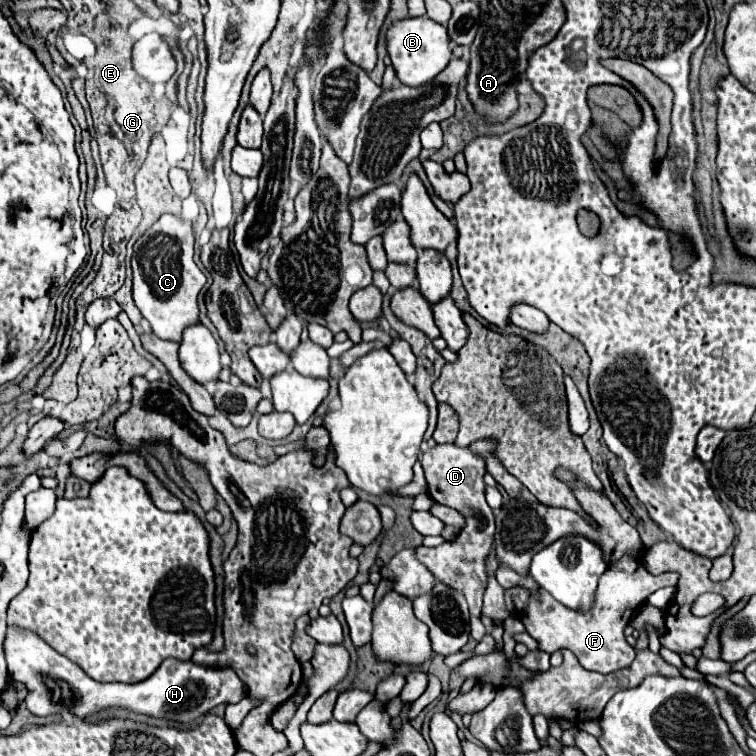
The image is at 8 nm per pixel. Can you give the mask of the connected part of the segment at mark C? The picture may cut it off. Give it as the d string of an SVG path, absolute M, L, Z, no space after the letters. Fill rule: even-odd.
M164 214L134 244L132 296L136 308L150 322L152 332L162 340L178 340L188 324L200 322L198 294L206 284L204 272L194 264L194 234L188 222Z

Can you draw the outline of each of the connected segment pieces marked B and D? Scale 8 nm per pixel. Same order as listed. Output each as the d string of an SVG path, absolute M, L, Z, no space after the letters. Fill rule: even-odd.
M428 16L400 20L388 30L388 54L398 74L398 80L402 84L412 88L426 84L428 80L434 80L436 74L440 74L452 58L448 28L444 28L442 24L436 24Z
M436 444L426 454L422 454L420 460L426 482L428 482L428 494L434 502L456 508L464 514L466 526L460 530L460 534L452 542L444 542L436 548L418 546L416 558L440 580L442 584L448 584L450 588L456 588L460 592L468 606L470 606L470 628L472 638L480 642L486 634L484 624L480 622L480 610L482 610L482 596L488 586L488 570L486 570L486 558L492 552L494 542L494 514L490 506L484 500L484 460L474 456L468 448L458 448L454 444Z

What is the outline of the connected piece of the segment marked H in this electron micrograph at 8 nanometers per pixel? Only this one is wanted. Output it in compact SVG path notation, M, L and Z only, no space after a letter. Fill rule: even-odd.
M8 628L4 650L6 650L6 662L8 662L8 676L12 680L18 680L18 682L26 684L28 696L26 696L24 704L36 716L58 714L60 710L66 708L68 712L72 712L78 718L88 718L90 714L106 710L106 708L126 708L126 710L132 710L136 714L146 714L146 716L152 716L152 718L164 718L164 720L170 720L170 722L190 724L196 718L204 716L214 706L236 704L246 696L246 686L242 684L242 680L230 668L216 670L216 668L198 666L190 660L182 662L182 660L176 660L176 658L166 658L158 666L158 670L152 676L148 676L146 680L136 682L136 684L124 684L124 682L96 682L96 680L92 680L78 664L70 662L66 656L60 656L44 640L40 640L34 632L28 632L28 630Z

